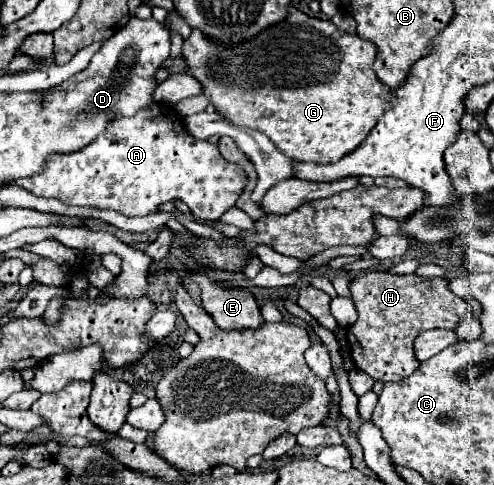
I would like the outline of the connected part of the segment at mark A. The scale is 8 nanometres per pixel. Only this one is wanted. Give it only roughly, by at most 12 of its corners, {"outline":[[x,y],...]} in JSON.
{"outline":[[154,105],[16,185],[216,221],[246,173]]}

